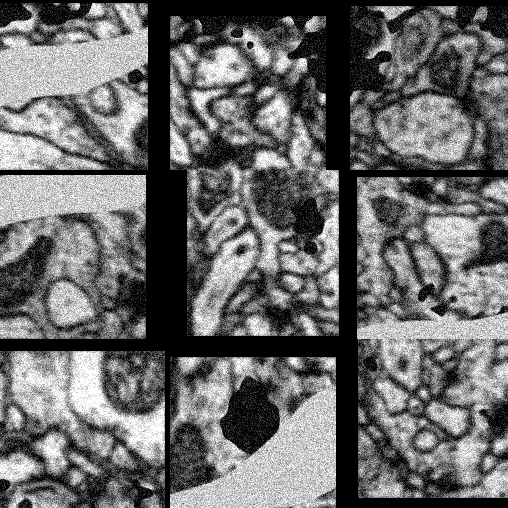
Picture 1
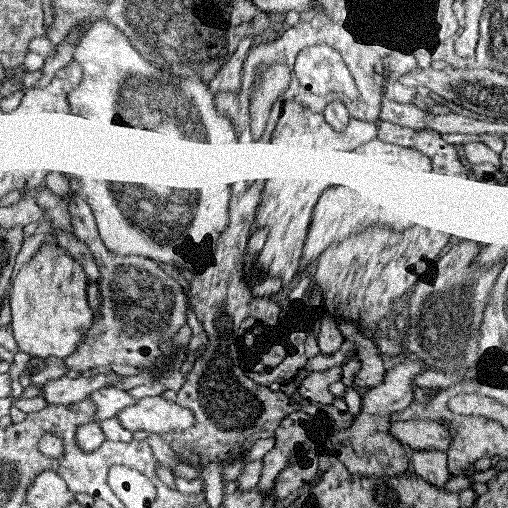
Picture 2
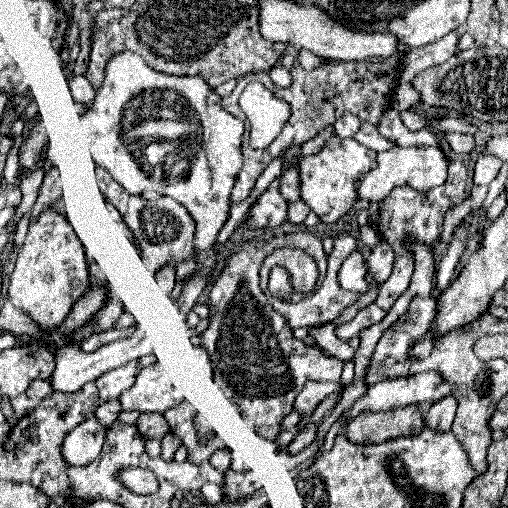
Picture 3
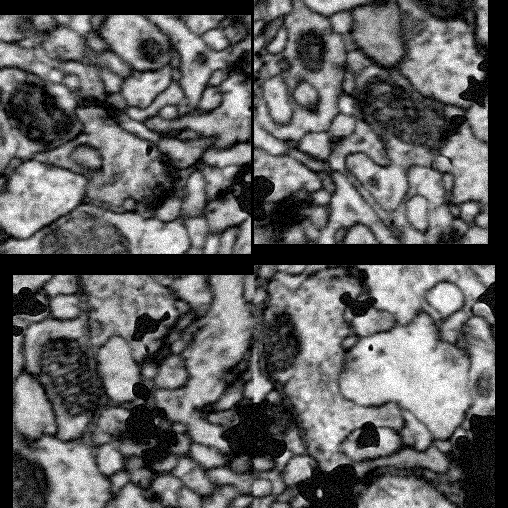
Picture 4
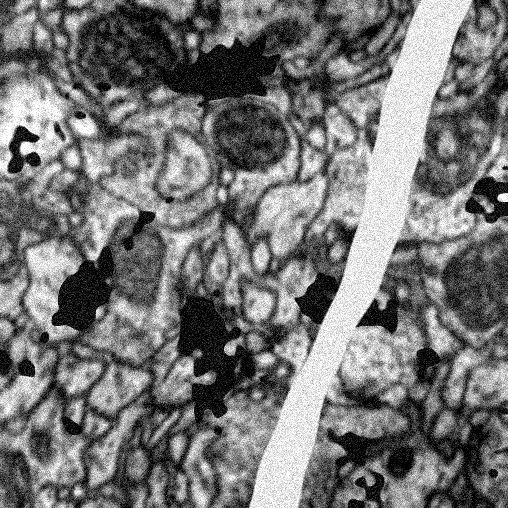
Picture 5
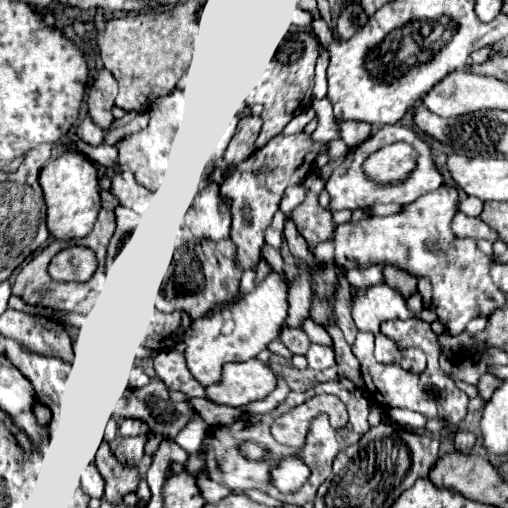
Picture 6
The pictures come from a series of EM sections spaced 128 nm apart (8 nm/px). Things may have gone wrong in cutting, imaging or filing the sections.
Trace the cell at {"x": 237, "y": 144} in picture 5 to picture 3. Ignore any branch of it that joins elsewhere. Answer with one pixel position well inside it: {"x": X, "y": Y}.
{"x": 330, "y": 179}

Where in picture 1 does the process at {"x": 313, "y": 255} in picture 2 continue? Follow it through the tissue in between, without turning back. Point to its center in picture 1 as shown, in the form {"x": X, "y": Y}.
{"x": 334, "y": 231}

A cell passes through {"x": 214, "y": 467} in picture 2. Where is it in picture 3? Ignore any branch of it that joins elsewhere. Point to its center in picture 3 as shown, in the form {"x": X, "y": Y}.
{"x": 213, "y": 493}

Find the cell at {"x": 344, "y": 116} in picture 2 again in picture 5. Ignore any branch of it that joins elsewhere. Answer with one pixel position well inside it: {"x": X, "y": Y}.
{"x": 313, "y": 161}

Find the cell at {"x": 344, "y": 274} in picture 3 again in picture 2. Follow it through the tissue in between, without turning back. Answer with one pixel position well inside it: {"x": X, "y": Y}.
{"x": 311, "y": 349}

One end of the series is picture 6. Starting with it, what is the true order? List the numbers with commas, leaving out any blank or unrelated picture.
6, 4, 1, 3, 2, 5

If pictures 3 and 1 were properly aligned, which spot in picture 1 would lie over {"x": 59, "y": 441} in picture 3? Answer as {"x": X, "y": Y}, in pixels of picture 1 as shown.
{"x": 444, "y": 445}

